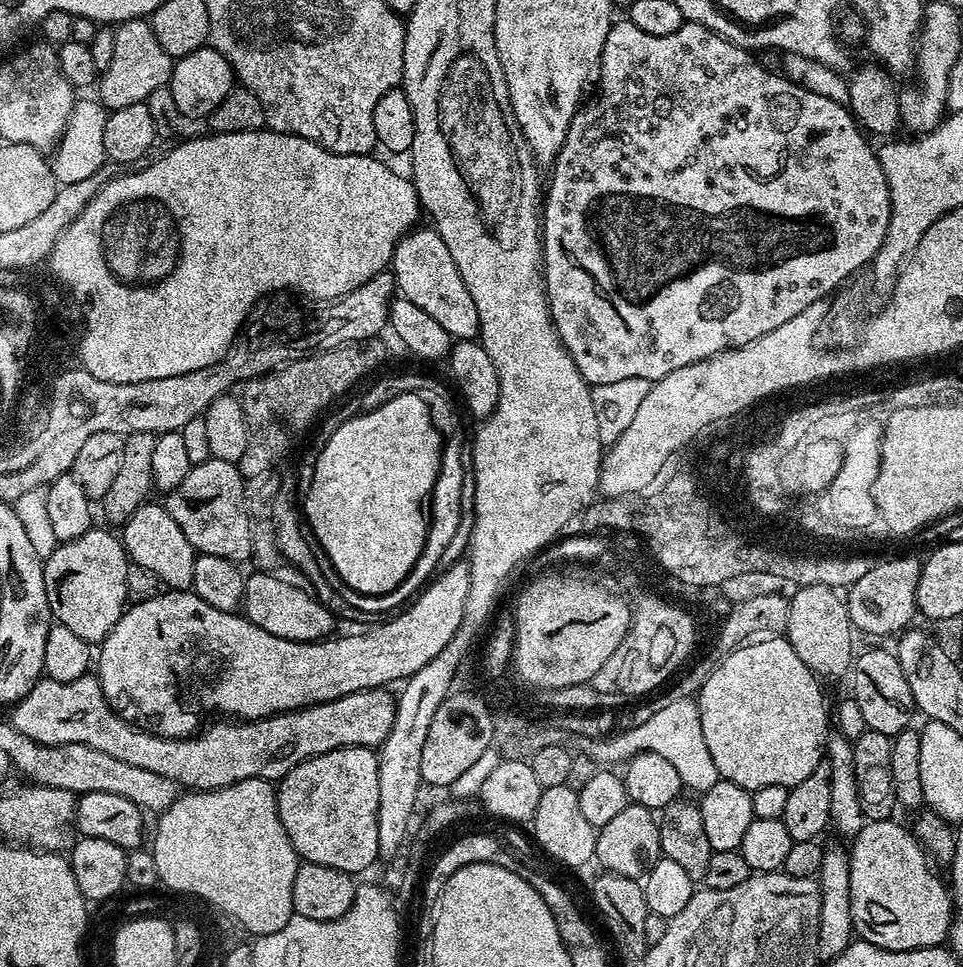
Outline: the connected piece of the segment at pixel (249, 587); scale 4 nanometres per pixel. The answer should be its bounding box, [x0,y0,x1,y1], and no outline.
[242,570,334,642]

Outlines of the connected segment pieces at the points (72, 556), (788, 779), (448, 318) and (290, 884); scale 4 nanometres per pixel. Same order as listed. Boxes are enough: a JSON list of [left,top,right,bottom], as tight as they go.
[[43,526,129,646],[698,638,830,792],[390,226,480,341],[150,778,298,938]]

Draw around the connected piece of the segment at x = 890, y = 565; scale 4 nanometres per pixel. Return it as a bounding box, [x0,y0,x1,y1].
[846,556,921,637]

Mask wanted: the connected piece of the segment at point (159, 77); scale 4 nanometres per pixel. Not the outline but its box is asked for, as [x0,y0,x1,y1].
[98,18,174,109]

